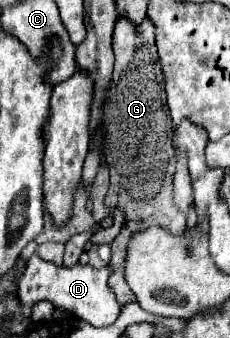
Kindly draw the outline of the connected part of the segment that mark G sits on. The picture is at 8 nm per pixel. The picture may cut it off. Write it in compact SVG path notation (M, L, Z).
M118 19L112 35L112 51L116 57L114 77L112 87L106 95L102 119L104 155L110 171L110 189L106 195L106 203L112 209L122 207L128 217L128 223L112 241L112 257L108 265L110 287L116 293L116 299L120 299L120 303L126 305L128 301L136 299L124 279L124 245L128 243L130 235L136 231L144 231L148 227L164 227L178 235L186 231L186 217L174 203L174 125L166 105L152 21L146 19L140 31L132 31L130 23Z

